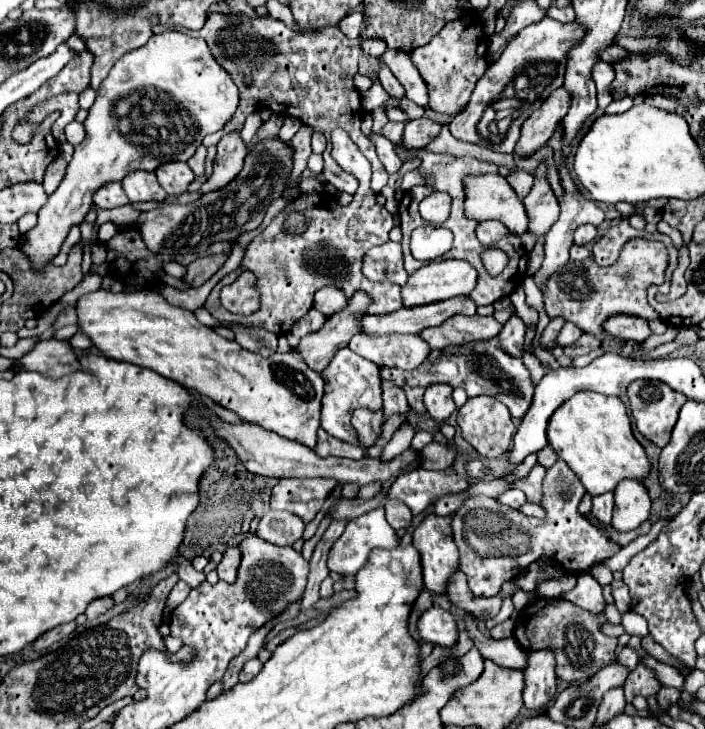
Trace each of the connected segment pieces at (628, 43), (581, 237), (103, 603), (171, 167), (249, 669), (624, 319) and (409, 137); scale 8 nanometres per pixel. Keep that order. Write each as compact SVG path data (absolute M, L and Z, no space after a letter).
M622 35L622 37L616 37L612 39L614 45L620 45L628 51L644 51L648 47L654 47L658 43L658 37L650 37L650 39L636 39L636 37L628 37L628 35Z
M580 225L574 231L574 243L576 245L588 245L594 239L596 239L596 227L594 225Z
M102 597L102 599L92 601L92 603L88 605L88 609L86 609L86 617L88 617L88 621L94 621L98 615L106 613L106 611L108 611L112 605L114 605L112 597Z
M182 161L164 163L156 171L156 177L162 189L166 191L166 195L182 195L188 191L188 185L194 181L192 169L188 167L188 163L182 163Z
M258 659L248 661L248 663L244 665L242 673L240 673L240 683L248 683L248 681L252 681L260 671L262 671L262 661L258 661Z
M612 315L612 319L604 321L604 331L618 339L638 341L638 343L644 343L646 337L652 333L648 321L634 315Z
M426 117L412 119L404 129L404 137L402 137L400 145L406 149L422 149L440 133L440 129L442 129L442 125L434 123L432 119L426 119Z

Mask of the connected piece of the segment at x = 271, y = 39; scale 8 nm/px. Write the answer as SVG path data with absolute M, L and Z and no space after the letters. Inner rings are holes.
M216 13L208 17L206 25L200 31L186 31L194 37L206 39L216 61L228 71L228 75L240 89L240 105L236 109L236 115L222 131L214 135L206 135L204 147L218 145L222 135L240 131L244 127L246 117L252 111L268 109L282 115L292 115L292 117L296 115L296 119L300 119L304 125L310 125L316 131L322 131L328 139L328 147L322 153L324 157L322 179L332 183L338 191L354 193L358 189L358 181L350 173L342 171L330 155L330 149L332 149L330 133L332 129L340 127L352 137L352 141L358 145L362 155L370 161L372 165L370 189L374 193L380 193L380 189L388 181L388 173L384 171L376 155L374 143L360 131L360 123L362 123L360 93L356 93L352 77L346 75L346 73L358 71L361 39L349 39L336 27L329 27L329 35L298 35L298 33L292 33L292 29L288 29L282 21L272 21L272 17L254 17L252 21L250 17L240 15L238 19L242 19L244 23L230 27L226 23L226 17ZM246 75L254 79L252 85L244 85Z

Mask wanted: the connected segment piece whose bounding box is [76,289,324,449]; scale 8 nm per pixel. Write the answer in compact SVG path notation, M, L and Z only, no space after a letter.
M98 289L78 299L76 311L80 317L80 329L94 341L106 357L122 359L128 363L136 363L140 367L148 367L162 377L168 377L188 391L210 397L216 405L234 411L244 423L260 425L266 431L274 431L280 437L298 441L308 449L316 447L316 431L320 427L320 405L322 405L322 387L324 381L318 373L314 373L294 351L280 355L274 353L270 357L262 357L260 353L252 353L240 347L236 341L228 341L218 335L214 329L198 323L192 311L170 305L156 291L134 291L134 293L112 293Z

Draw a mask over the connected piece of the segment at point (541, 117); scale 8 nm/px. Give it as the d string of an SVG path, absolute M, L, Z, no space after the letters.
M558 87L556 91L552 91L552 95L522 125L522 133L514 153L526 157L526 155L532 155L536 149L540 149L554 135L556 125L568 113L570 99L572 95L564 87Z

